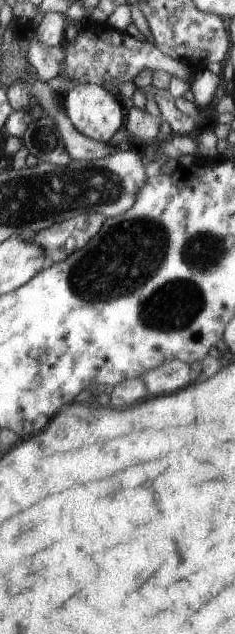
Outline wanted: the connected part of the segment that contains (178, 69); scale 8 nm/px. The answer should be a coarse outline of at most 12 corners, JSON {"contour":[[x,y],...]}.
{"contour":[[107,21],[65,39],[61,94],[117,86],[145,68],[187,82],[195,72]]}

